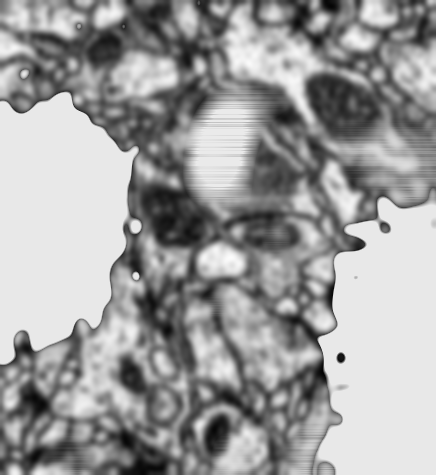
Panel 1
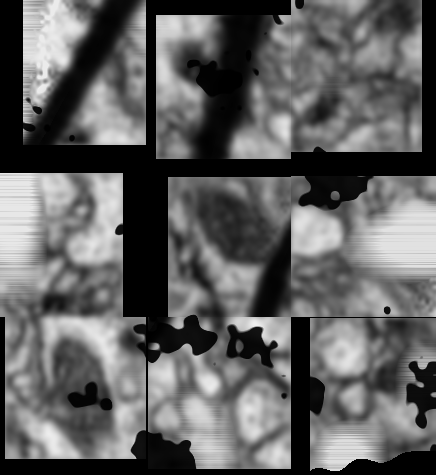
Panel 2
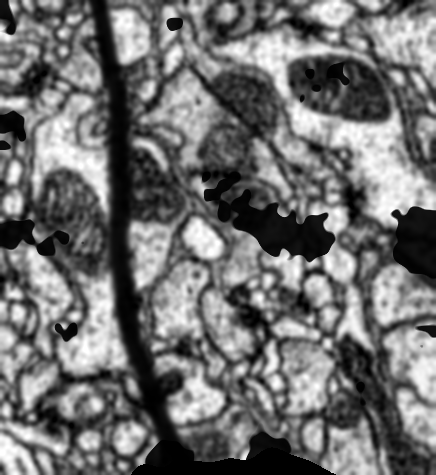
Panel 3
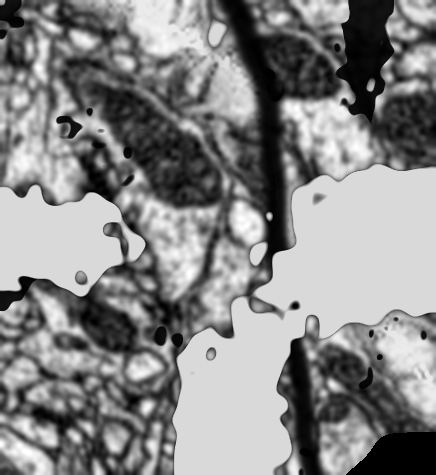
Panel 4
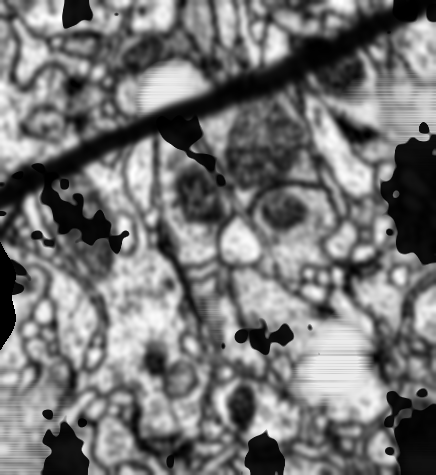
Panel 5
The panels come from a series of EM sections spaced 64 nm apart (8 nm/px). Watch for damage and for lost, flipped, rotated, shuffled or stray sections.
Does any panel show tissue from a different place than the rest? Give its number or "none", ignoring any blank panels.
none

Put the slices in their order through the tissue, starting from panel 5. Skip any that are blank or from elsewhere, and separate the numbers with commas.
5, 1, 2, 3, 4

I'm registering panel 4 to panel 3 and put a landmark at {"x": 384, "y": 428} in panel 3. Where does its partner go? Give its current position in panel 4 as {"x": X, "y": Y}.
{"x": 385, "y": 409}

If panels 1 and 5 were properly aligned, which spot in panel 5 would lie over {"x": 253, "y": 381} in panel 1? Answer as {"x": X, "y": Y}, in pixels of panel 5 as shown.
{"x": 279, "y": 355}

